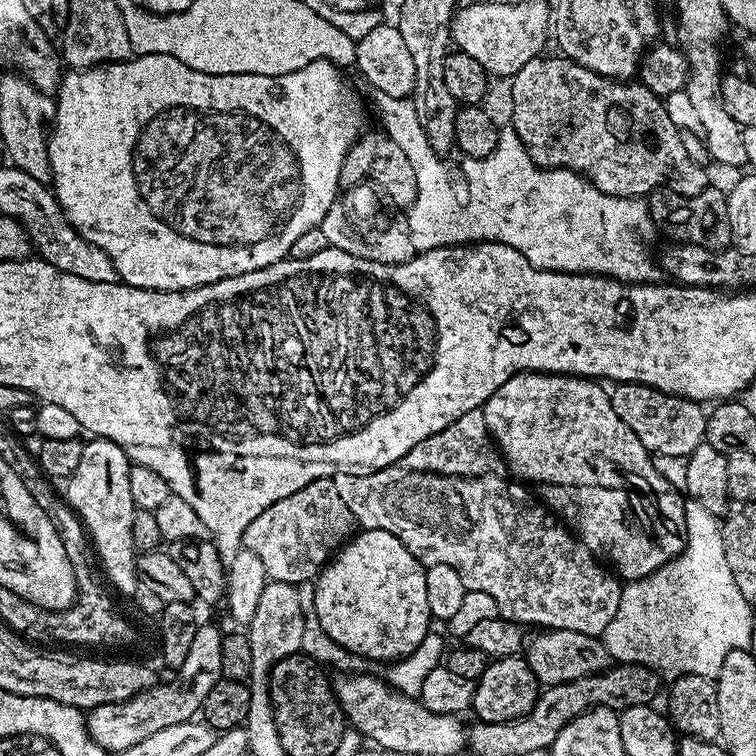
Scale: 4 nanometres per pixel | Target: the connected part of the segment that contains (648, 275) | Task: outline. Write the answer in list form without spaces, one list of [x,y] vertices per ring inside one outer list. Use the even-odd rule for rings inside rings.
[[[381,95],[375,99],[380,111],[379,127],[384,135],[402,146],[406,158],[410,158],[410,166],[414,166],[418,190],[412,207],[407,209],[406,219],[417,253],[487,242],[510,246],[521,252],[534,267],[547,272],[588,272],[591,276],[611,276],[613,280],[622,280],[626,284],[647,284],[657,279],[657,261],[653,253],[652,256],[648,253],[648,244],[644,241],[644,231],[650,228],[650,221],[648,205],[643,199],[606,194],[569,168],[538,168],[515,134],[501,135],[497,148],[488,157],[465,159],[464,192],[456,192],[452,172],[444,165],[445,157],[429,144],[411,99]]]

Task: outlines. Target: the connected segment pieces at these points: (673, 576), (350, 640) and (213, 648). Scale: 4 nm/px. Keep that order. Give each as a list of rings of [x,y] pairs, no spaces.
[[[685,499],[686,530],[688,531],[684,548],[666,566],[641,580],[625,583],[620,589],[618,614],[610,618],[603,634],[603,642],[613,661],[621,664],[641,664],[657,673],[669,672],[669,677],[699,676],[715,677],[726,662],[726,654],[739,648],[748,648],[752,640],[753,605],[742,598],[742,590],[726,566],[726,546],[721,521],[706,506],[698,506]]]
[[[360,530],[353,535],[352,539],[332,557],[331,561],[324,565],[319,576],[315,581],[316,593],[314,594],[314,608],[317,611],[318,621],[321,623],[322,630],[326,632],[337,649],[345,648],[348,652],[357,652],[360,656],[365,656],[368,660],[388,660],[395,662],[402,660],[405,656],[411,655],[414,649],[420,645],[424,638],[429,634],[434,621],[430,614],[430,602],[426,599],[426,568],[406,550],[406,546],[394,534],[386,534],[386,530]]]
[[[216,628],[198,629],[193,634],[192,640],[190,636],[190,639],[187,641],[184,654],[184,661],[181,662],[180,669],[176,672],[176,680],[170,681],[169,684],[157,683],[155,686],[139,692],[131,700],[123,700],[117,704],[103,704],[91,709],[87,713],[86,719],[88,722],[88,733],[94,743],[102,746],[102,750],[106,750],[109,754],[118,754],[122,750],[136,745],[137,742],[143,742],[145,738],[151,738],[158,730],[163,730],[166,726],[178,726],[182,722],[193,719],[203,709],[210,690],[214,690],[214,686],[224,675],[222,670],[224,636],[222,632],[219,632]]]

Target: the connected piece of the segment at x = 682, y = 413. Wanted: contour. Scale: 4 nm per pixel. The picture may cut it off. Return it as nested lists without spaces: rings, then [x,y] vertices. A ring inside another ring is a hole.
[[[616,384],[611,389],[610,395],[614,414],[618,414],[618,418],[622,418],[622,422],[626,422],[626,426],[630,426],[630,430],[634,430],[634,434],[638,434],[638,442],[642,442],[642,446],[646,446],[649,454],[688,457],[698,445],[705,443],[704,431],[708,418],[705,409],[700,409],[703,407],[697,401],[688,400],[685,396],[671,396],[645,384]]]

